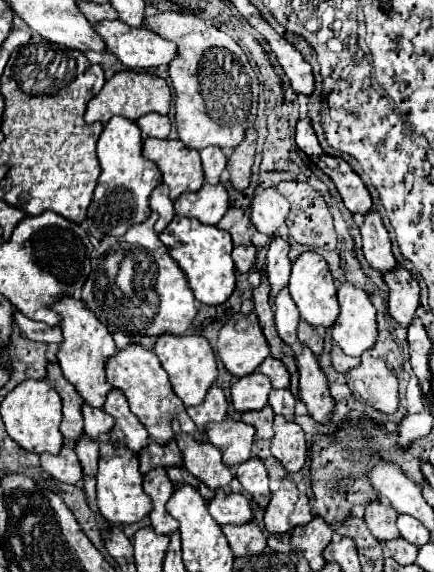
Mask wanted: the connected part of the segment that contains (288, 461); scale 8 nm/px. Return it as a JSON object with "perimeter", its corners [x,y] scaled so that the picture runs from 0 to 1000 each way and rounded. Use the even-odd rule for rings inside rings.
{"perimeter":[[[643,726],[634,729],[629,750],[634,760],[624,767],[624,792],[643,802],[661,827],[694,823],[707,802],[707,771],[698,750]]]}

